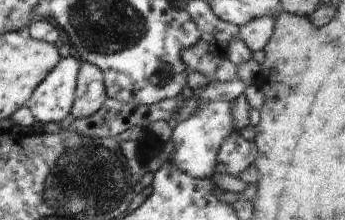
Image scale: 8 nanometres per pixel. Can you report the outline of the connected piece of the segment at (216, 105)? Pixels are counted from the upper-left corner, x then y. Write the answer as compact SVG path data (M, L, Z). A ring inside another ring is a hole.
M217 100L214 102L199 102L197 109L188 120L172 129L171 141L168 148L173 149L171 162L178 168L198 178L209 178L216 170L216 155L221 142L235 129L232 129L231 102Z

